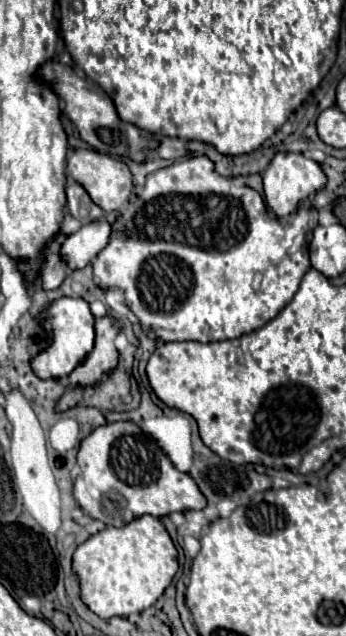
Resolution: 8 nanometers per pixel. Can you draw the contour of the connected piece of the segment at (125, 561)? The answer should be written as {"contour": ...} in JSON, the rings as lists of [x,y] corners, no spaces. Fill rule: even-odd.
{"contour":[[[149,515],[139,517],[123,527],[105,527],[103,531],[95,533],[85,543],[81,543],[73,553],[73,573],[79,579],[81,599],[101,619],[129,617],[131,613],[141,613],[141,611],[149,609],[169,587],[177,569],[179,569],[177,549],[171,541],[169,533],[165,531],[165,527],[161,525],[159,519],[149,517]]]}

